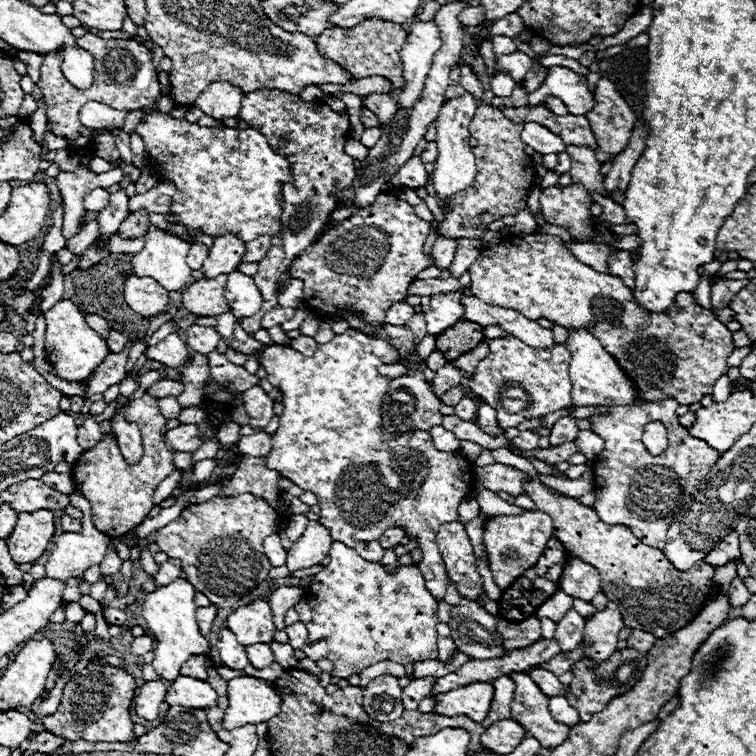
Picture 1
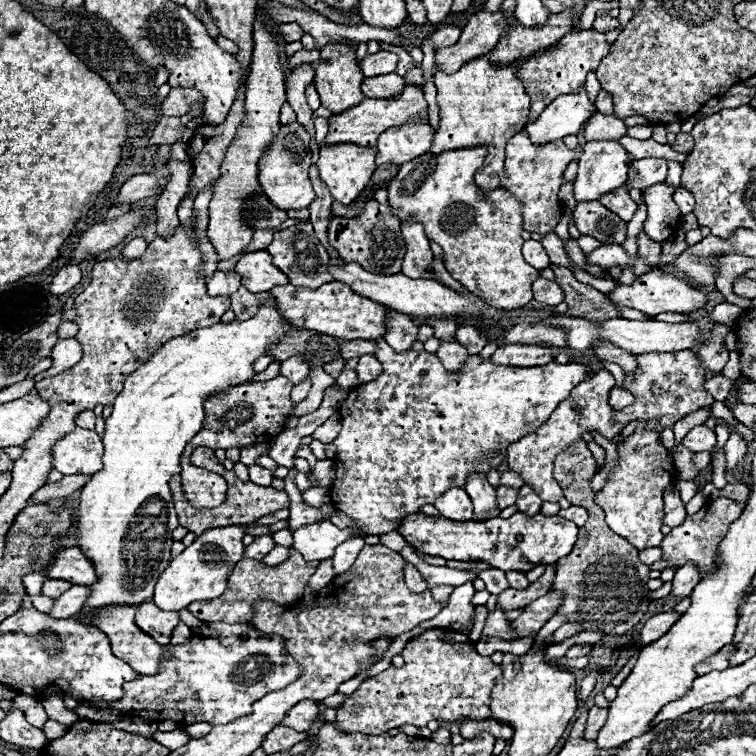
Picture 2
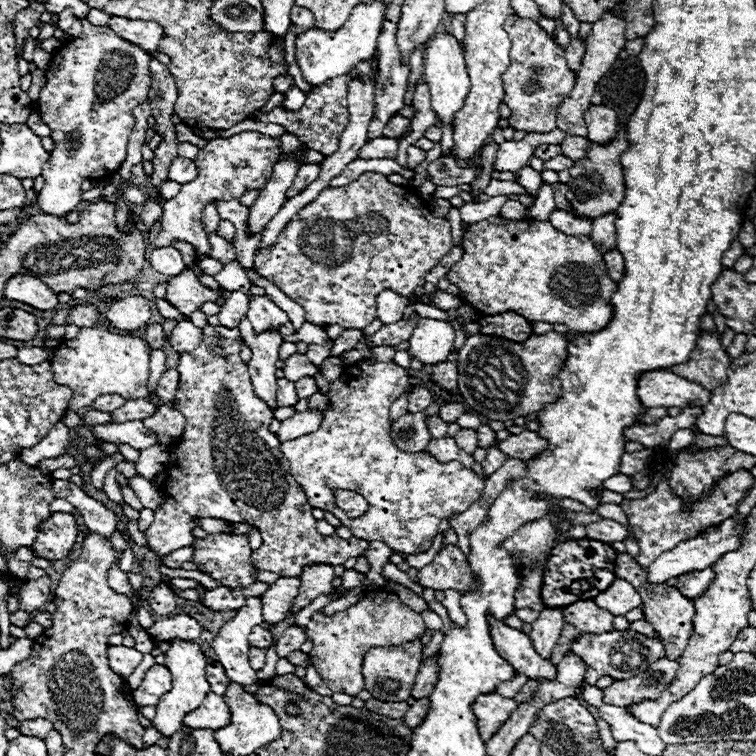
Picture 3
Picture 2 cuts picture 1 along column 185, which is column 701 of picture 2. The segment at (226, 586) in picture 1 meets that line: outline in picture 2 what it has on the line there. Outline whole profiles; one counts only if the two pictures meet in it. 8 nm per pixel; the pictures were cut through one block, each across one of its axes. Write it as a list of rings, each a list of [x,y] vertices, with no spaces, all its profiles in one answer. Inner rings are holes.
[[[718,498],[714,502],[706,502],[706,506],[696,516],[686,516],[682,526],[672,528],[672,532],[664,536],[660,546],[664,550],[664,560],[672,560],[674,562],[672,568],[678,568],[686,562],[696,562],[700,568],[700,574],[706,574],[716,560],[716,550],[720,540],[726,536],[728,526],[742,514],[742,510],[744,510],[744,504],[732,502],[730,498]]]

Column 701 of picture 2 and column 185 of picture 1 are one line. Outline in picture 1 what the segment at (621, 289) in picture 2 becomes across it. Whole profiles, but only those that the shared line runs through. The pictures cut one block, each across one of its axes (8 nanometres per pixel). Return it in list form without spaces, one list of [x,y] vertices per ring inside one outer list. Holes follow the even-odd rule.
[[[220,274],[216,278],[202,278],[190,284],[182,292],[182,306],[196,316],[218,316],[228,312],[230,308],[224,300],[226,280],[228,276]]]

